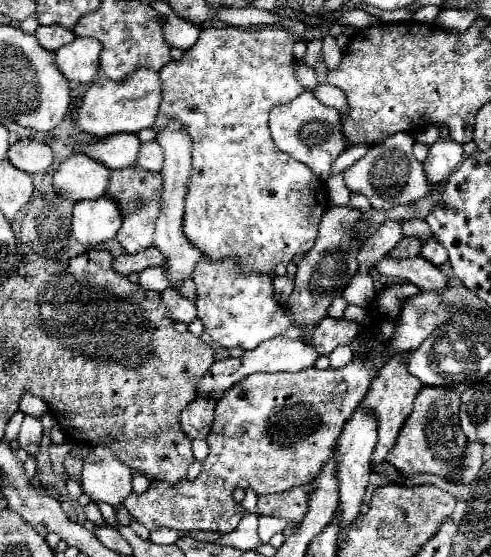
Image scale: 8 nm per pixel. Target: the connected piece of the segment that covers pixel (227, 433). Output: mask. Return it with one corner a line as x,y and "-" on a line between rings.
418,293
414,297
408,297
406,303
402,305
402,311
396,319
396,331
392,339
384,345
382,351
364,355
360,359
352,359
346,367
342,369
326,369
320,371
316,367
304,369
298,373
254,373
248,375
244,381
238,381
232,385
224,397
216,403
213,426
206,438
210,443
210,453
204,459
204,471
194,479
182,479
178,483
168,483
168,481
158,481
154,479
150,487
136,495
130,493
124,499
124,507
128,513
138,519
140,523
146,525
146,529
154,527
172,527
180,531
192,531
192,529
202,529
202,531
220,531
220,533
230,533
236,529
244,507
234,501
232,493
234,489
248,489
252,487
258,495
268,495
268,493
280,493
286,489
292,489
296,485
306,485
310,483
324,461
328,461
332,449
336,447
336,441
340,437
340,429
352,415
354,407
366,397
372,379
378,373
378,365
374,357
382,357
388,361
396,353
402,351
412,351
416,349
434,329
438,329
444,321
448,321
448,311
444,303
440,303
438,295
434,293

